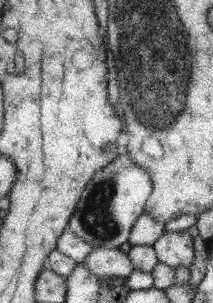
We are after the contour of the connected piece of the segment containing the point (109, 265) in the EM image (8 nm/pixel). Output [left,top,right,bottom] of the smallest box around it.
[79,247,134,278]

